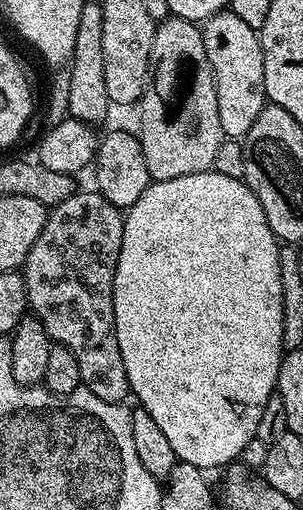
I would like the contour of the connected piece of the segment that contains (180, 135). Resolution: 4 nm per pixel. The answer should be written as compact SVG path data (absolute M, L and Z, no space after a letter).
M168 17L157 26L156 36L152 42L150 85L145 86L144 94L138 103L139 107L138 138L148 166L148 174L153 180L193 175L212 167L214 153L218 153L218 145L222 141L216 78L212 76L212 67L208 64L201 28L193 20Z

